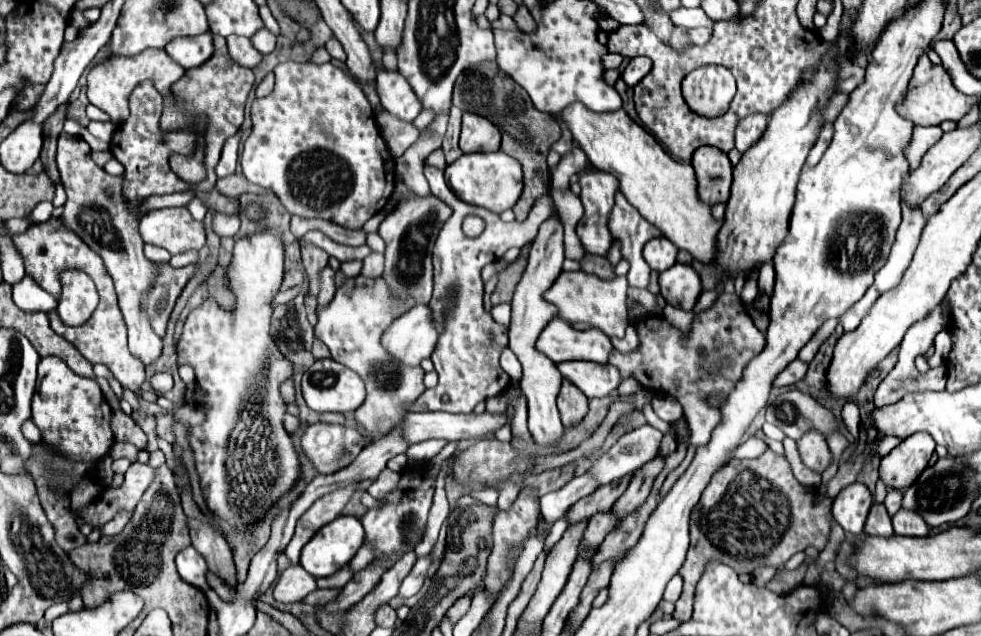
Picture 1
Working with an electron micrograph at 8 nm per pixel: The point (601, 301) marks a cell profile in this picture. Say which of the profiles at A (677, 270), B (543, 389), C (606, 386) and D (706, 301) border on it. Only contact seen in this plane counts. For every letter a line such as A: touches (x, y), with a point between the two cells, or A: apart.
A: apart
B: touches (548, 300)
C: apart
D: apart

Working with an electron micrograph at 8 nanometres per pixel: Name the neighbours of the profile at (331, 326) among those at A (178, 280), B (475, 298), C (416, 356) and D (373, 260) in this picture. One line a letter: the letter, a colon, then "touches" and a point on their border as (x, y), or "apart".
A: apart
B: touches (412, 401)
C: touches (388, 351)
D: touches (370, 277)

